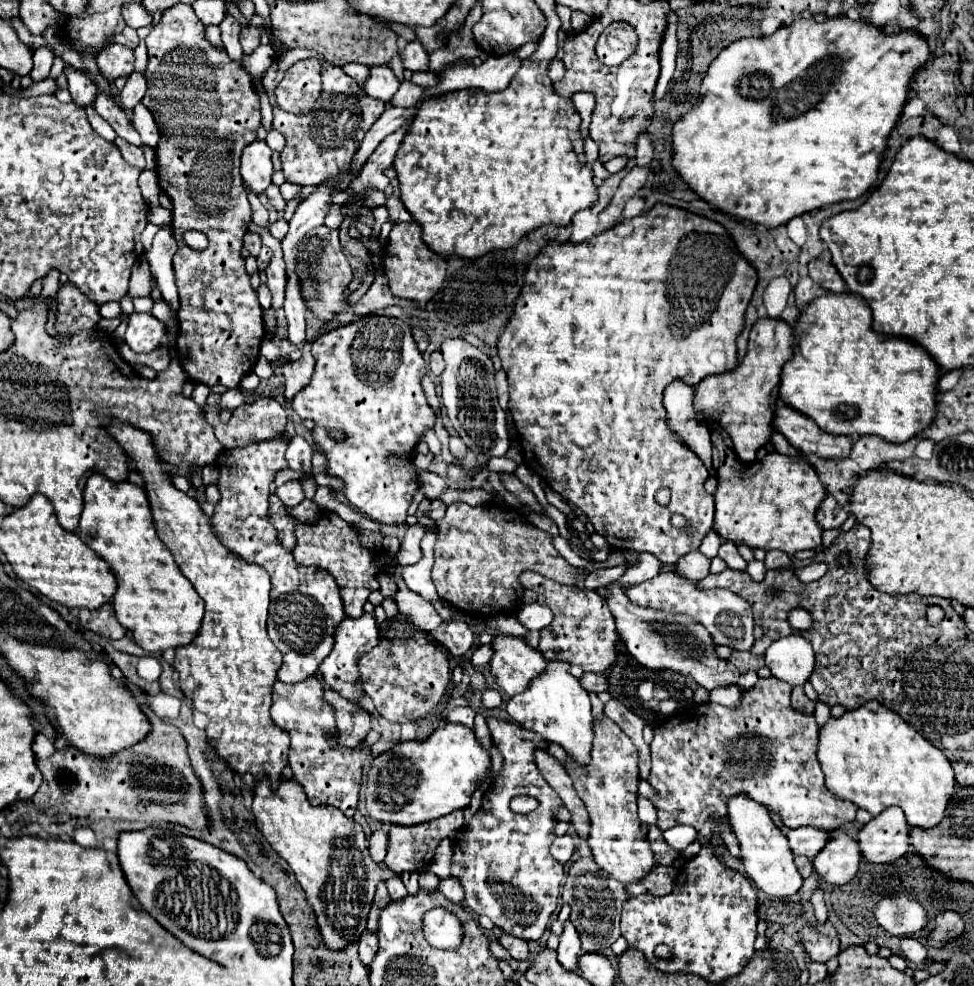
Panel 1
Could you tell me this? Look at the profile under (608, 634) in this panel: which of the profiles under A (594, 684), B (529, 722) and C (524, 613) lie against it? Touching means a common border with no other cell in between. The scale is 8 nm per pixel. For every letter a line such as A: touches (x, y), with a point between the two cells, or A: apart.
A: touches (594, 672)
B: touches (560, 660)
C: touches (549, 610)

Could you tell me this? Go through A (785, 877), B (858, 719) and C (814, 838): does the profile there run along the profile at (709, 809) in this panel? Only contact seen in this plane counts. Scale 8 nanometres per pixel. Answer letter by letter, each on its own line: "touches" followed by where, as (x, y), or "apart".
A: touches (746, 795)
B: touches (824, 775)
C: touches (812, 826)

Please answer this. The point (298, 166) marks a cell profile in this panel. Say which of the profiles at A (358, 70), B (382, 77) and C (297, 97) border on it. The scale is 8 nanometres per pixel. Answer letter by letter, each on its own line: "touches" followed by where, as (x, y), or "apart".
A: touches (350, 76)
B: touches (373, 97)
C: touches (279, 83)

